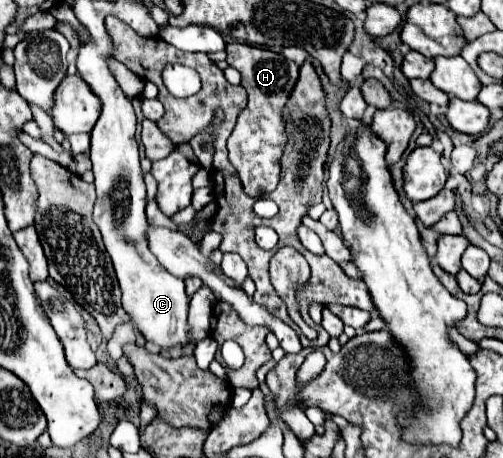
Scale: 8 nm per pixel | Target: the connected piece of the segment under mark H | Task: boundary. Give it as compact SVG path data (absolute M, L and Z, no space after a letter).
M230 42L226 46L226 54L228 64L242 74L242 86L248 92L248 106L240 112L236 126L228 138L230 162L240 176L244 192L248 196L260 198L264 194L270 194L278 186L280 158L284 154L284 144L288 142L282 110L298 80L298 66L286 60L282 54L244 42Z

